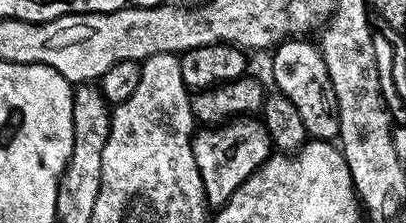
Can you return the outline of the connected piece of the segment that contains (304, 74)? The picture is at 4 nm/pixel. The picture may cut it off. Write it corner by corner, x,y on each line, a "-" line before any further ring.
289,39
277,45
271,57
275,88
286,99
290,99
290,103
294,103
298,115
302,115
302,123
309,138
335,142
340,135
338,99
334,83
330,79
330,71
326,71
324,56
319,48
313,42
311,45
308,39

